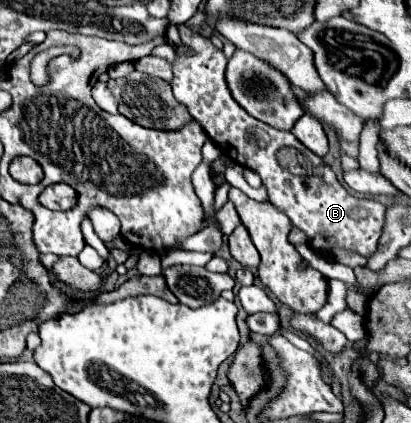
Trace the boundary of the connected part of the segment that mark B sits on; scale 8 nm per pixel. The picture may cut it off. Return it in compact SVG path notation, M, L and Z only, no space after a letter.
M179 26L183 52L177 52L173 62L171 88L189 114L201 124L205 134L219 146L219 150L233 162L259 172L271 204L285 212L293 226L307 234L313 250L319 254L331 248L347 248L363 256L375 252L383 220L385 206L371 198L351 196L337 180L335 172L313 152L307 152L291 132L277 130L265 122L255 120L235 104L227 92L223 80L223 68L227 66L225 54L213 46L213 42L201 34L195 34L189 26Z

